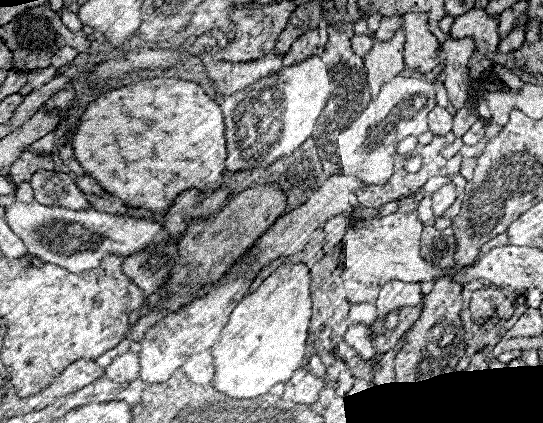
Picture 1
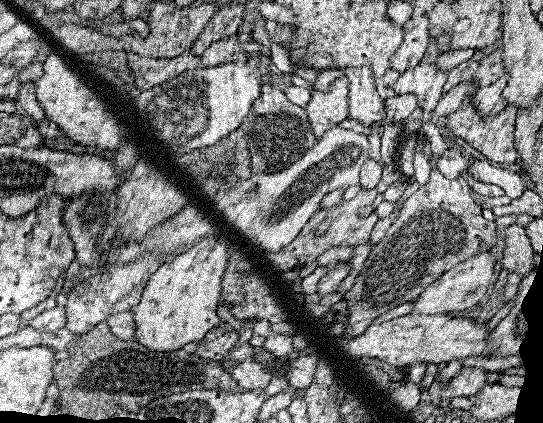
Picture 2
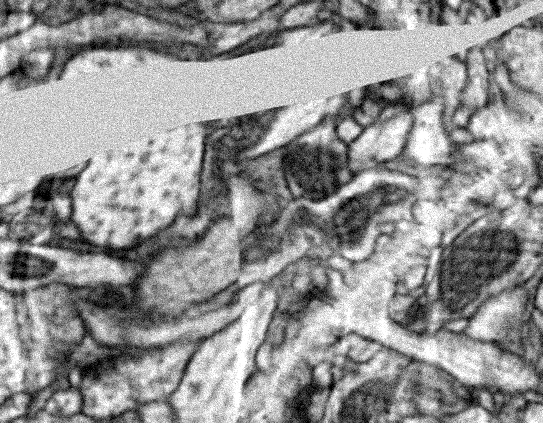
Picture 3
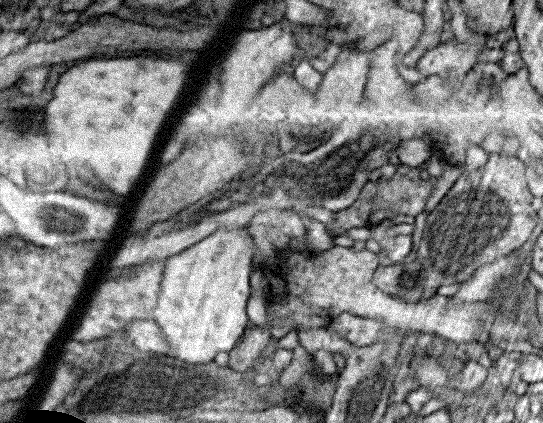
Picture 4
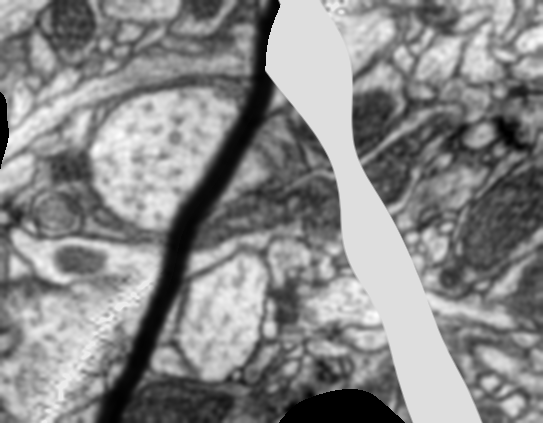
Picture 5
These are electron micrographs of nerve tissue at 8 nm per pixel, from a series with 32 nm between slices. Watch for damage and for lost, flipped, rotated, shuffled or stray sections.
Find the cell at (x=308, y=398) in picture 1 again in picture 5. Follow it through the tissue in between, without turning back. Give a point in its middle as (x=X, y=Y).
(x=268, y=349)

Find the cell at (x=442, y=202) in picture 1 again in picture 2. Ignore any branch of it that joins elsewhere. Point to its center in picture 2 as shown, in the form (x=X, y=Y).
(x=330, y=283)

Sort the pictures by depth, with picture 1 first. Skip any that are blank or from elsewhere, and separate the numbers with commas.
1, 2, 3, 4, 5

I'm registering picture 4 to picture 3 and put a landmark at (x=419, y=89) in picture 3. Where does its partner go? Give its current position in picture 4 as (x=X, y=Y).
(x=370, y=35)

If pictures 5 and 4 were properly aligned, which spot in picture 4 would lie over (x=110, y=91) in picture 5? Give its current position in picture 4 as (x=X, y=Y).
(x=59, y=56)

